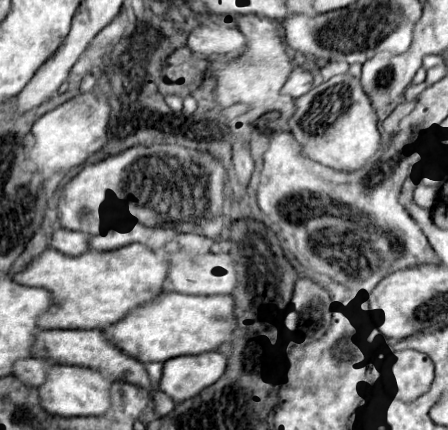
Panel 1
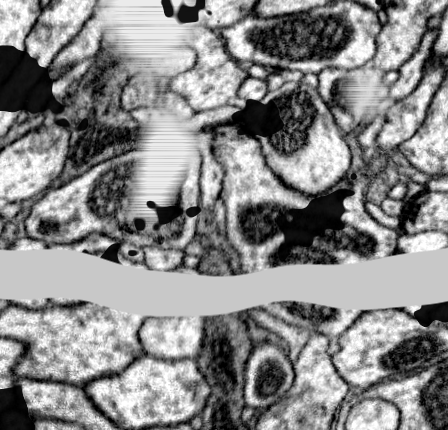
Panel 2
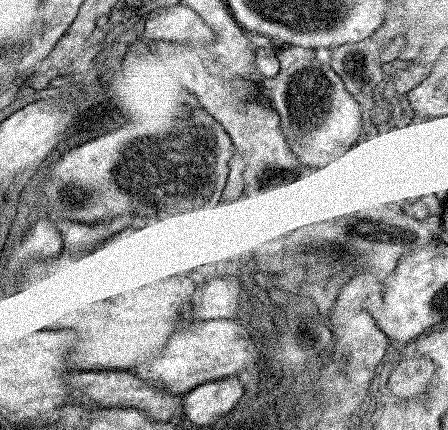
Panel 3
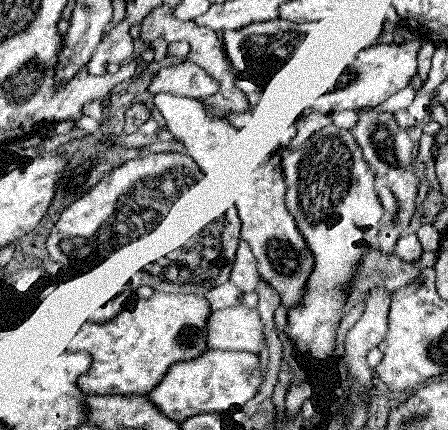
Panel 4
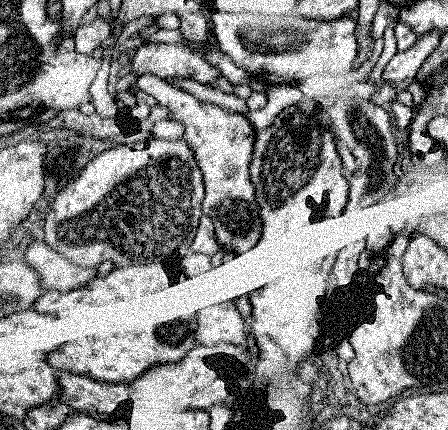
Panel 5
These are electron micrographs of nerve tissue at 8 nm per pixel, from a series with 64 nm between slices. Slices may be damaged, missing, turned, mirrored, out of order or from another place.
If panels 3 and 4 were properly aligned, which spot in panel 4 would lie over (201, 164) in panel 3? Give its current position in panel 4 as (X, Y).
(205, 234)

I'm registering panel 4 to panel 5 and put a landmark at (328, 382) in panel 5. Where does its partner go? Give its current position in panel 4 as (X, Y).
(359, 388)

